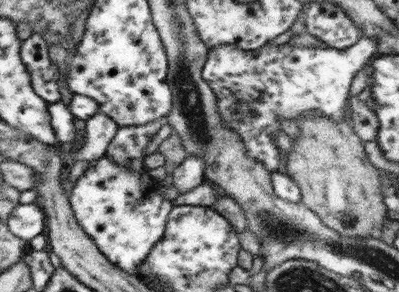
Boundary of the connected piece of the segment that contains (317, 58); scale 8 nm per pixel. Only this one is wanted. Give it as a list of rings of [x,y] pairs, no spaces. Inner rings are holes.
[[[371,36],[361,37],[345,50],[331,47],[295,47],[287,43],[243,50],[221,44],[208,49],[202,70],[203,80],[215,92],[216,108],[225,128],[241,134],[247,156],[261,162],[267,170],[282,169],[285,153],[275,142],[283,120],[295,120],[321,112],[335,122],[346,122],[345,106],[354,76],[378,53]]]

